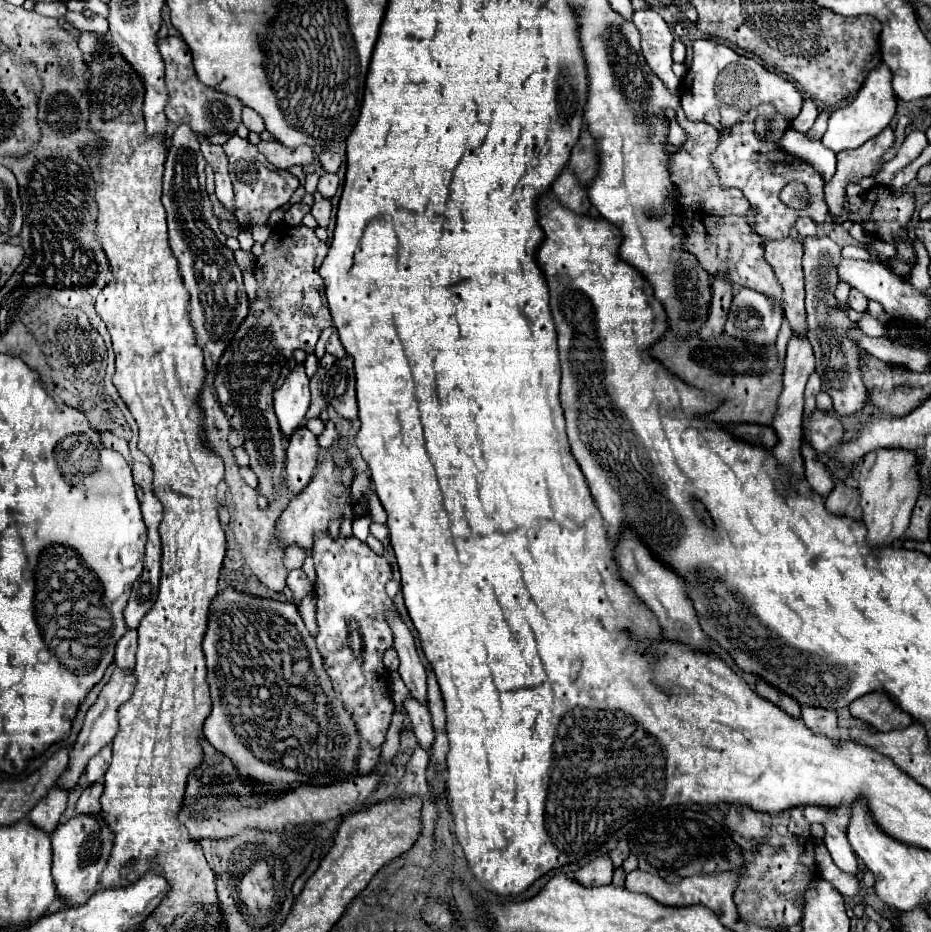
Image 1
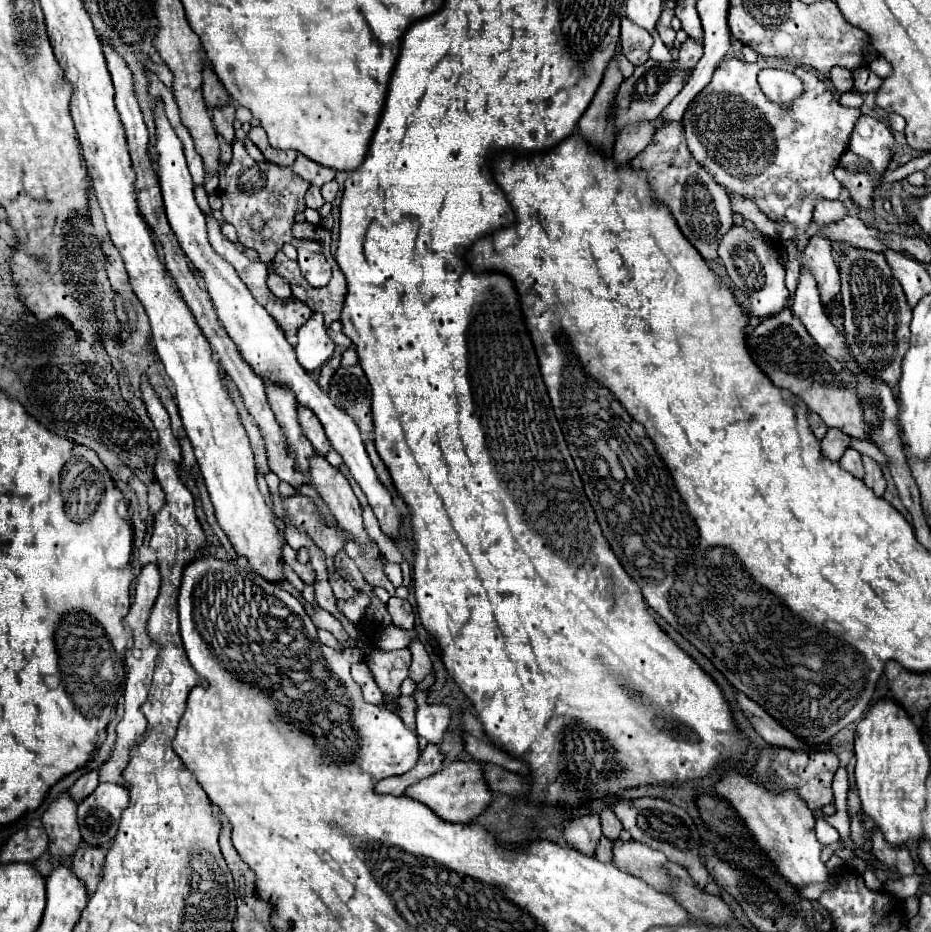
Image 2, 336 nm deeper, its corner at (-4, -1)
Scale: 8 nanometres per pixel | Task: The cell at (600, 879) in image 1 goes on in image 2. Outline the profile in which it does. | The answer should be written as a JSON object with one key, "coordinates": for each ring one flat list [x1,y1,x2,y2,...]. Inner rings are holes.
{"coordinates":[[598,815,574,819,564,829,564,841,568,843,568,847,576,849,578,853,582,851,588,857,592,857,596,853,600,837,602,837,602,831,600,831,600,817]]}

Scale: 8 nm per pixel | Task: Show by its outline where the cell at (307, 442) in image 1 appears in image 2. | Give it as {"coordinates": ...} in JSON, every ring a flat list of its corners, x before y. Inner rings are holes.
{"coordinates":[[298,407,298,421,300,421,304,437,312,443,316,453,326,455,330,449,330,443,326,441,326,435,324,435,324,429,322,429,318,417,314,417,314,413,306,407]]}

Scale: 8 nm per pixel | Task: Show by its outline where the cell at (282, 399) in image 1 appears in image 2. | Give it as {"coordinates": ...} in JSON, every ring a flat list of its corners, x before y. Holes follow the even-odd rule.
{"coordinates":[[314,313,302,329,298,329,298,343,296,343,296,359,304,371,312,373,320,365,324,365,330,355,334,353,334,343,330,341,322,313]]}

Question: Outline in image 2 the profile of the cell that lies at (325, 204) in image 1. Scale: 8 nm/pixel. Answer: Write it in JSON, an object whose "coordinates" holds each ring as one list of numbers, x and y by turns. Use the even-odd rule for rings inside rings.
{"coordinates":[[310,187,308,193,306,193,306,207,320,209,322,205,324,205,324,199,320,195,320,187]]}

